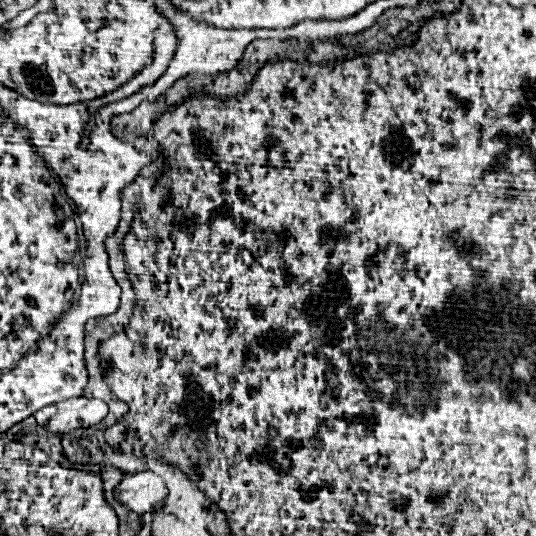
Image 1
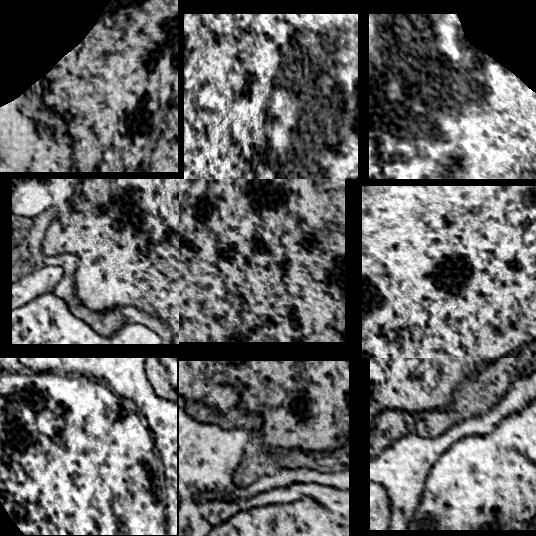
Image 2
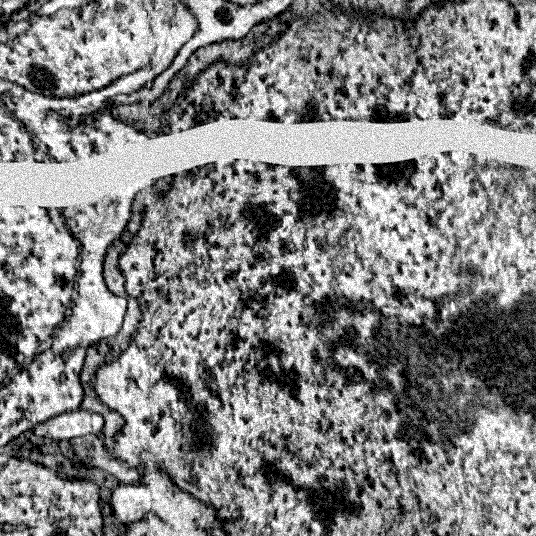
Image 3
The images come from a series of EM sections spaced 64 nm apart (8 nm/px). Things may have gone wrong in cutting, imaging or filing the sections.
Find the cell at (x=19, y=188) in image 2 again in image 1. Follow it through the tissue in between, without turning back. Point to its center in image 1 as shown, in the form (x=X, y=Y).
(x=143, y=492)

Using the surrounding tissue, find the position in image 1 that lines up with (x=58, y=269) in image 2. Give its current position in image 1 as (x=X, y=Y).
(x=102, y=409)

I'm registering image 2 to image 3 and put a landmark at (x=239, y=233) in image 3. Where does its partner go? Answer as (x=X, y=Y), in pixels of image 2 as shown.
(x=271, y=307)

